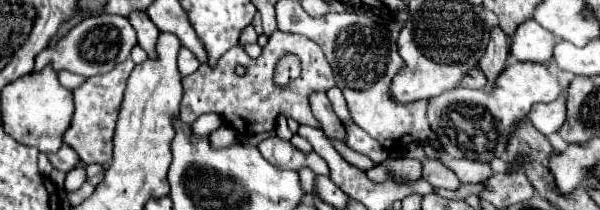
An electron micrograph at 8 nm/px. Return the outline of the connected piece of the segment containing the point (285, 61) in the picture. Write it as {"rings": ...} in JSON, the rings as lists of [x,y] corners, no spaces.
{"rings":[[[283,55],[275,65],[275,85],[277,87],[287,87],[293,79],[299,77],[299,73],[301,73],[299,57]]]}

